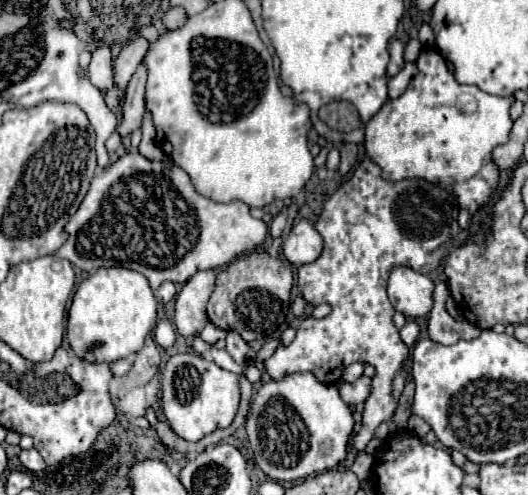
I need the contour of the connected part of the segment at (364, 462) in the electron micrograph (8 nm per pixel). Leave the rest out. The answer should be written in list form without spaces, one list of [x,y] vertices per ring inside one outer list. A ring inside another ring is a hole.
[[[359,451],[353,465],[351,465],[351,471],[359,477],[359,479],[369,479],[371,477],[371,471],[375,467],[375,457],[365,453],[365,451]]]

